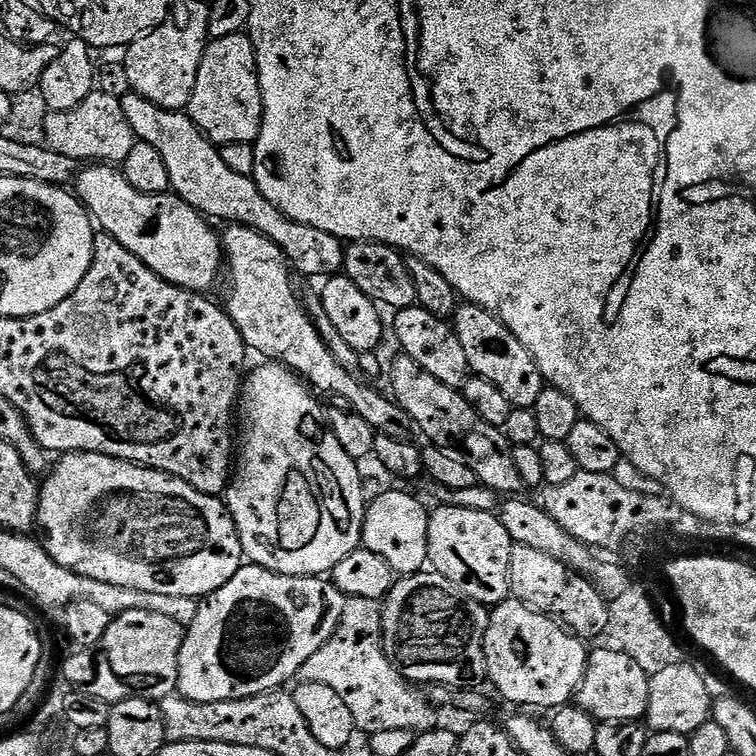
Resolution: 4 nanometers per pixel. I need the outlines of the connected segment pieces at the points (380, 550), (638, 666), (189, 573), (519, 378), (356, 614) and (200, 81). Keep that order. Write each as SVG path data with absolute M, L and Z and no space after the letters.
M387 490L380 498L375 498L364 510L363 547L370 549L378 558L386 558L393 573L401 577L410 576L419 572L428 564L428 517L429 509L424 509L424 504L416 496L408 492L393 492Z
M605 646L593 647L588 657L588 669L576 687L575 703L598 722L601 720L643 721L650 706L649 669L641 661L626 653L608 650Z
M65 452L57 460L60 461L57 464L55 461L51 465L50 471L43 477L42 483L39 485L36 522L45 550L62 566L74 570L80 576L98 578L98 582L106 582L112 586L130 586L130 590L147 590L154 594L178 594L179 596L207 598L212 592L226 586L226 582L230 582L230 578L234 578L236 571L245 563L246 557L242 550L242 542L238 538L238 530L221 497L207 496L194 490L194 486L182 482L176 476L167 476L165 472L156 472L153 468L132 464L128 460L119 460L101 452Z
M461 303L456 309L454 327L458 338L462 342L462 350L466 350L469 369L475 375L486 378L506 394L506 398L512 403L513 408L531 408L538 402L538 394L546 386L543 374L538 370L538 362L510 334L510 330L494 314L490 314L482 306Z
M347 597L339 626L326 646L300 668L299 679L330 686L330 690L346 702L350 714L354 714L354 722L361 733L410 730L419 734L437 727L437 706L397 667L384 643L381 601Z
M239 32L209 43L202 58L202 66L198 66L194 94L186 112L200 127L200 131L217 146L230 142L255 145L262 130L264 103L251 36Z

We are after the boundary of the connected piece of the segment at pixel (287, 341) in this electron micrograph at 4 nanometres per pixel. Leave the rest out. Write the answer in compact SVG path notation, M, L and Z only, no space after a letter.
M234 224L225 227L225 229L225 232L222 232L222 256L226 261L226 276L227 272L229 276L226 311L229 318L234 322L234 326L238 326L245 345L251 351L253 348L254 351L261 352L264 358L269 361L279 362L284 367L292 369L297 376L307 381L317 393L326 392L325 394L329 397L342 395L347 398L350 401L351 411L358 413L362 418L366 418L366 422L370 422L370 426L377 434L398 438L399 440L412 440L418 432L414 418L396 403L391 395L385 394L383 396L378 389L363 384L363 382L368 382L365 382L360 376L348 373L338 363L338 358L334 358L334 354L330 354L326 342L318 334L315 322L308 314L307 307L302 303L302 296L300 300L299 294L296 293L296 284L292 281L294 272L287 258L284 257L282 249L274 242L270 242L270 238L258 234L258 230L253 228Z

